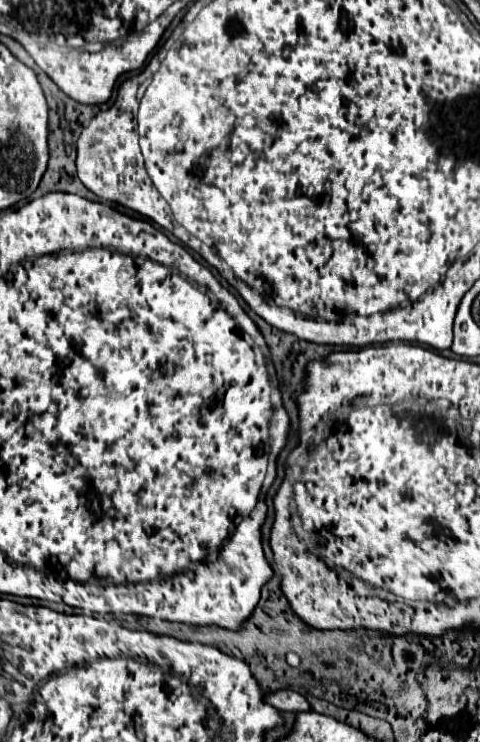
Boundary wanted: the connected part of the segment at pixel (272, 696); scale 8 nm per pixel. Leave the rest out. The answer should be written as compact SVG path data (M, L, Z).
M281 689L277 693L267 693L267 701L269 701L269 705L273 705L279 711L299 713L299 711L309 711L311 709L307 699L301 693L295 693L291 689Z

